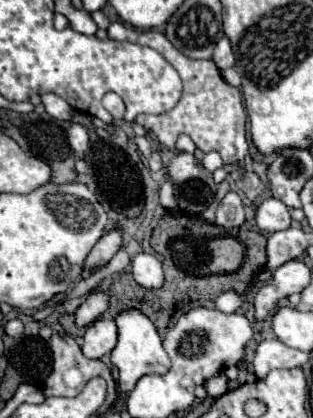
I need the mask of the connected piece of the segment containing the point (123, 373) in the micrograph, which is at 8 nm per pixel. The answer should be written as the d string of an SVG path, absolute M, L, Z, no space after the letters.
M128 308L128 310L122 310L114 318L114 322L118 326L118 344L110 352L110 364L118 368L118 388L122 392L130 392L134 388L134 384L144 374L164 374L164 372L168 372L170 358L162 348L162 340L156 332L156 326L152 324L152 320L146 314L142 314L136 308Z

